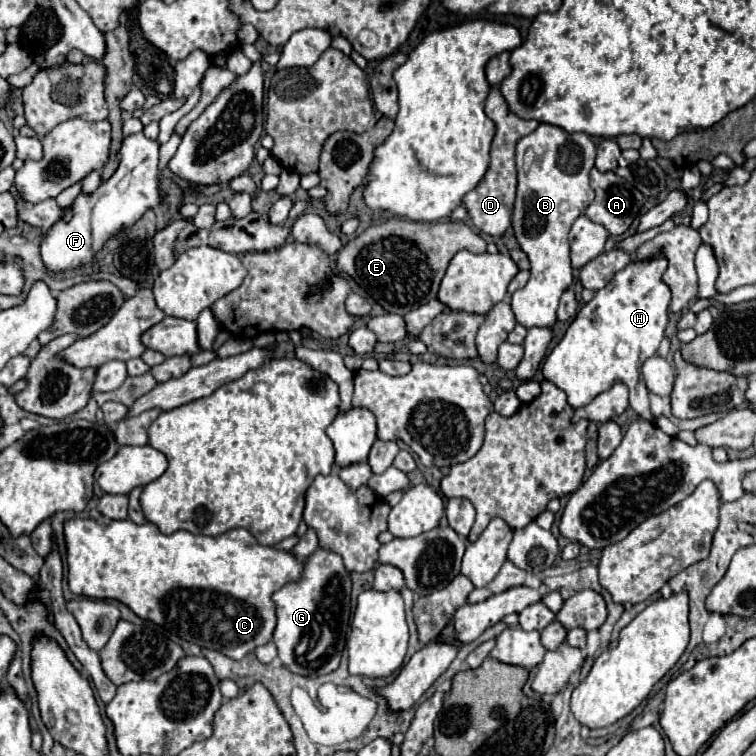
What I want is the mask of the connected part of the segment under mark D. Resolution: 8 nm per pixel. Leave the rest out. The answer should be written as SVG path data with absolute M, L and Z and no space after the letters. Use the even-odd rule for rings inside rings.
M491 89L489 97L487 97L487 103L485 103L485 113L495 123L495 139L493 139L493 147L491 147L491 165L487 169L485 179L479 183L479 187L465 195L463 205L467 207L469 217L473 219L473 225L479 231L497 237L497 235L503 235L507 229L511 229L511 211L513 211L515 187L517 187L515 145L525 135L533 133L539 127L539 123L537 121L525 121L525 119L519 119L517 115L513 115L507 109L507 103L501 97L499 89Z

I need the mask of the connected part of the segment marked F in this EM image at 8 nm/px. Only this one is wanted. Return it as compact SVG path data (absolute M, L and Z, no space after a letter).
M135 133L123 139L121 163L111 179L103 181L93 193L79 193L69 207L71 219L57 221L43 237L39 255L47 271L59 275L67 269L79 269L93 261L93 257L103 249L103 245L117 235L123 235L137 223L145 211L155 209L161 203L159 191L159 147L157 141L147 139L143 133Z

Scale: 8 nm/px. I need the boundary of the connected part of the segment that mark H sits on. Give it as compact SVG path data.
M663 257L629 263L623 271L613 275L613 279L599 289L589 303L581 307L563 339L547 355L543 375L567 393L567 403L573 409L585 407L593 397L621 381L629 387L631 409L639 417L655 421L649 409L649 391L645 389L645 383L639 383L639 375L643 361L657 355L669 319L667 307L671 291L661 281L665 269L667 259Z

